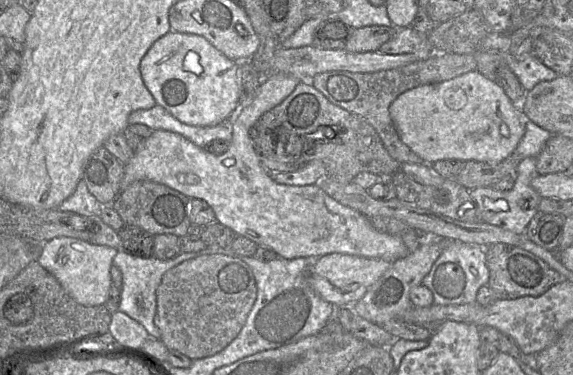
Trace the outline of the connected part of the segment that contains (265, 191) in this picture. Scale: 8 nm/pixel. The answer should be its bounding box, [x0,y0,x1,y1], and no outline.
[120,73,428,262]

